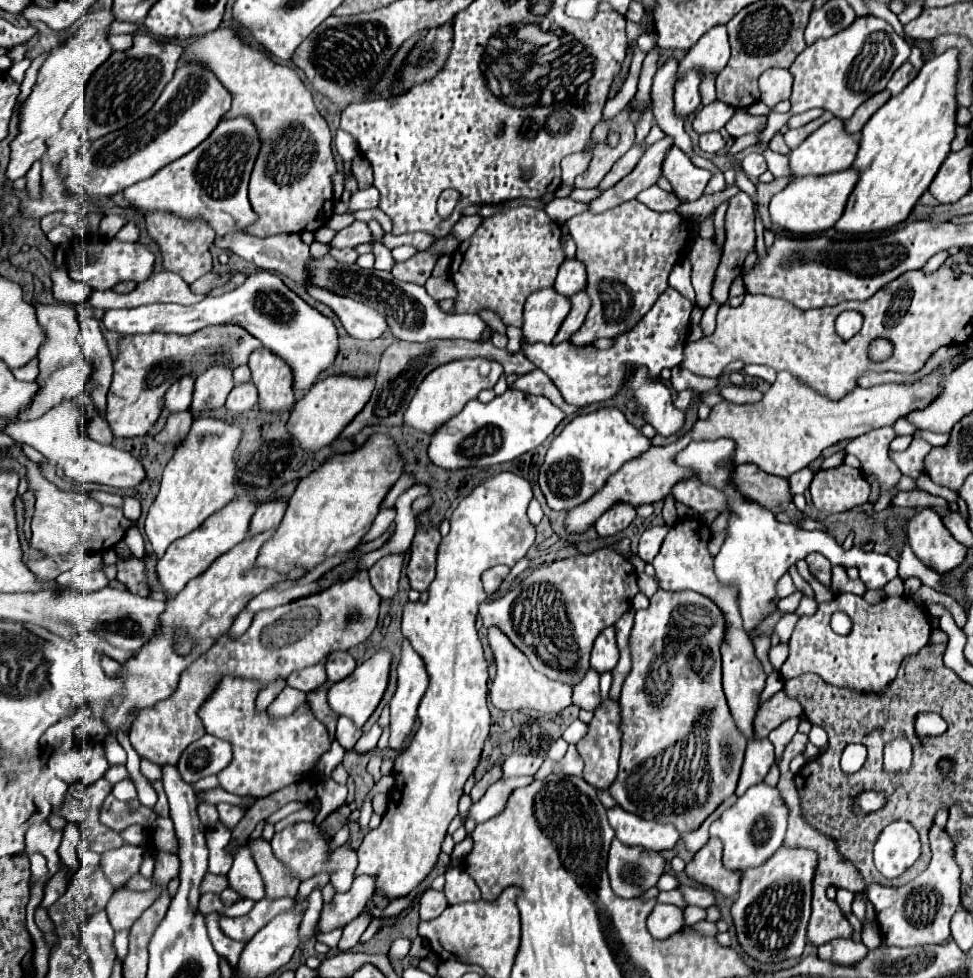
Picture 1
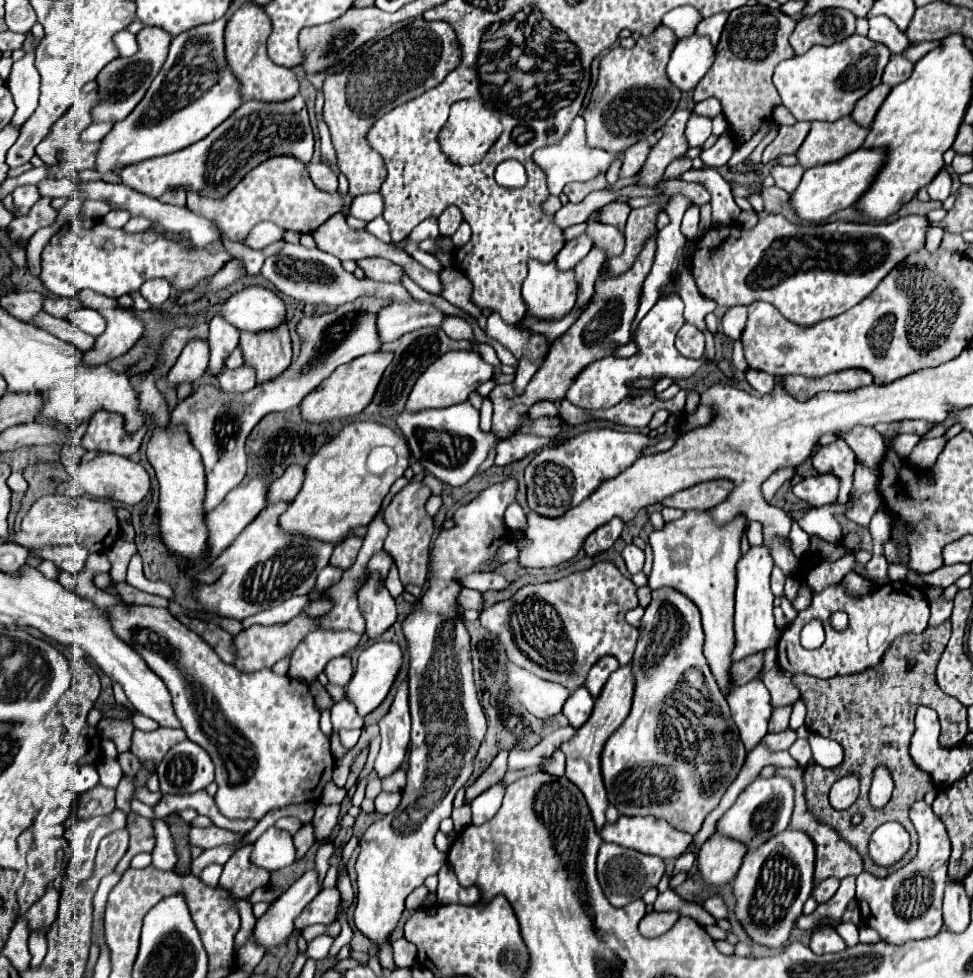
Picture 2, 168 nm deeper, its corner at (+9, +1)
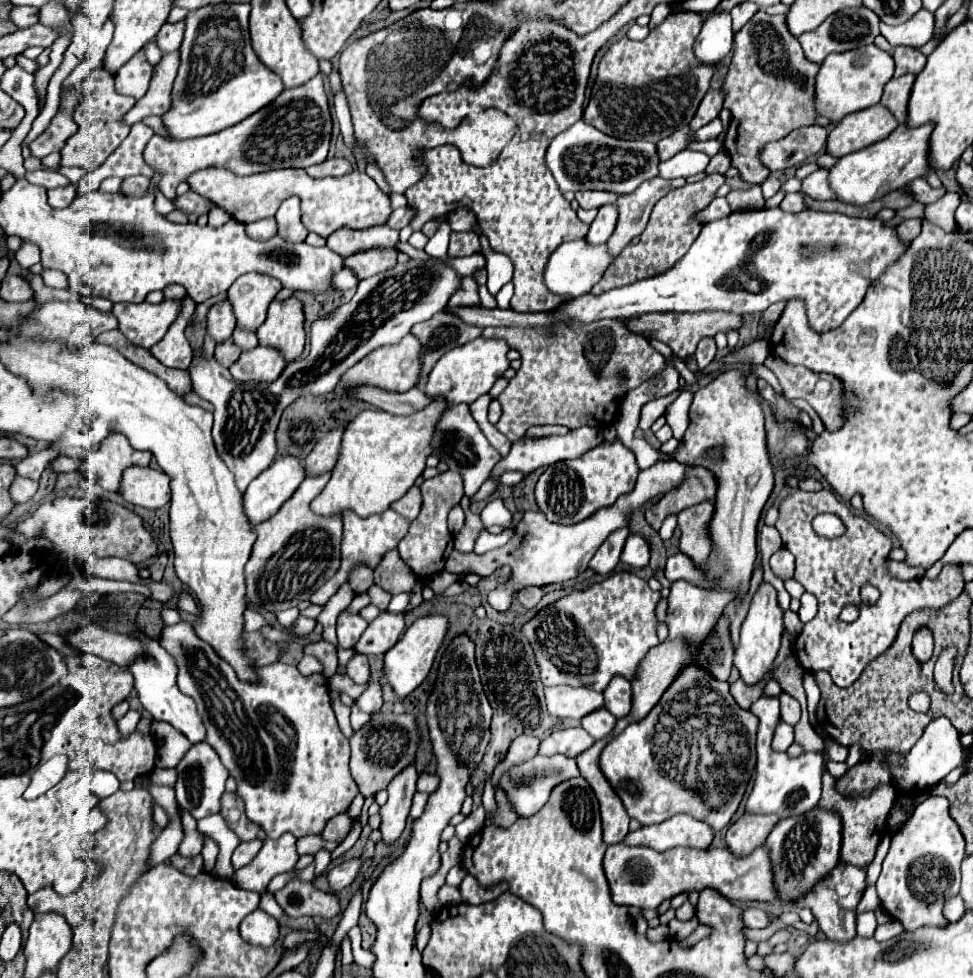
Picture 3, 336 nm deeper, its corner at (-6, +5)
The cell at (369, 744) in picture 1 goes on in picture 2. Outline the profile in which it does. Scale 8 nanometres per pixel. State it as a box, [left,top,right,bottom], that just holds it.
[340,729,360,749]

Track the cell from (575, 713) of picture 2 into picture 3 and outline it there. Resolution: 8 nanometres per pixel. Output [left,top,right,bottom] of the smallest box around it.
[581,707,615,739]

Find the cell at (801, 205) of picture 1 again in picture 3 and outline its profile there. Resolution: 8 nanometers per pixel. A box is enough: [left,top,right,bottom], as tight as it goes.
[829,125,933,205]

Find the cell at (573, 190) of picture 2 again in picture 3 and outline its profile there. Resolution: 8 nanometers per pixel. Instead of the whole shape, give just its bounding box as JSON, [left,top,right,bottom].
[575,191,617,209]

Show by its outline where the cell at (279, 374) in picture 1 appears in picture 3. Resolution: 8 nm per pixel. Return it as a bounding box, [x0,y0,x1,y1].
[257,297,305,363]

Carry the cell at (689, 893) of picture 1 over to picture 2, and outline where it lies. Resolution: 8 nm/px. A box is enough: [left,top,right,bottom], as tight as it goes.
[704,897,728,919]

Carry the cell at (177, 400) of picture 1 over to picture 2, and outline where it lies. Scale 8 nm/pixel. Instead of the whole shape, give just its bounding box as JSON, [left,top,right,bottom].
[168,337,208,387]

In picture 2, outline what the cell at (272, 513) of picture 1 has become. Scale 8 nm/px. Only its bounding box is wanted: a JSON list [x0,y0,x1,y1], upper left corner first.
[268,465,304,503]

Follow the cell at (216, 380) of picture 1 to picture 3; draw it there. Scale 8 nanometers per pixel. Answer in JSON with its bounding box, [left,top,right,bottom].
[229,273,283,333]

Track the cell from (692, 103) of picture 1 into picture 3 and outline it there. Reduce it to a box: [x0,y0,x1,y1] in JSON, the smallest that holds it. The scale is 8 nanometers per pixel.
[693,13,733,65]

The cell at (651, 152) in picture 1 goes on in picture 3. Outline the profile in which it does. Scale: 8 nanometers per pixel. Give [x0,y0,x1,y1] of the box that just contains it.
[689,89,723,131]

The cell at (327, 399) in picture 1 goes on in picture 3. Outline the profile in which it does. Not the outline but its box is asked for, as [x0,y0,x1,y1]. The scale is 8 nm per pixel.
[335,333,421,395]

